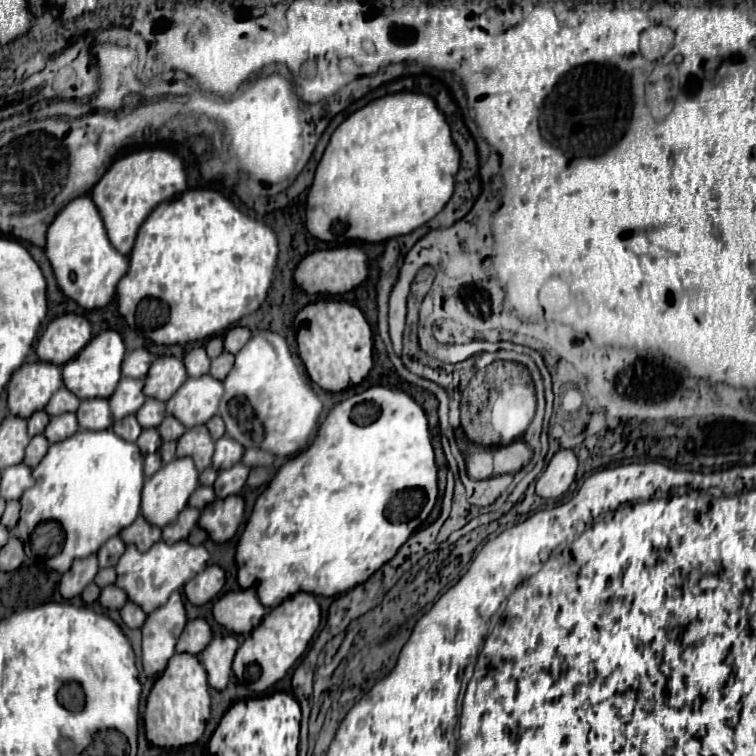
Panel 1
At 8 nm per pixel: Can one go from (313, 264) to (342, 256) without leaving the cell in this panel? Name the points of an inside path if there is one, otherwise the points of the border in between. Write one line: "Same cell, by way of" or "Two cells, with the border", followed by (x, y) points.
Same cell, by way of (327, 254)

